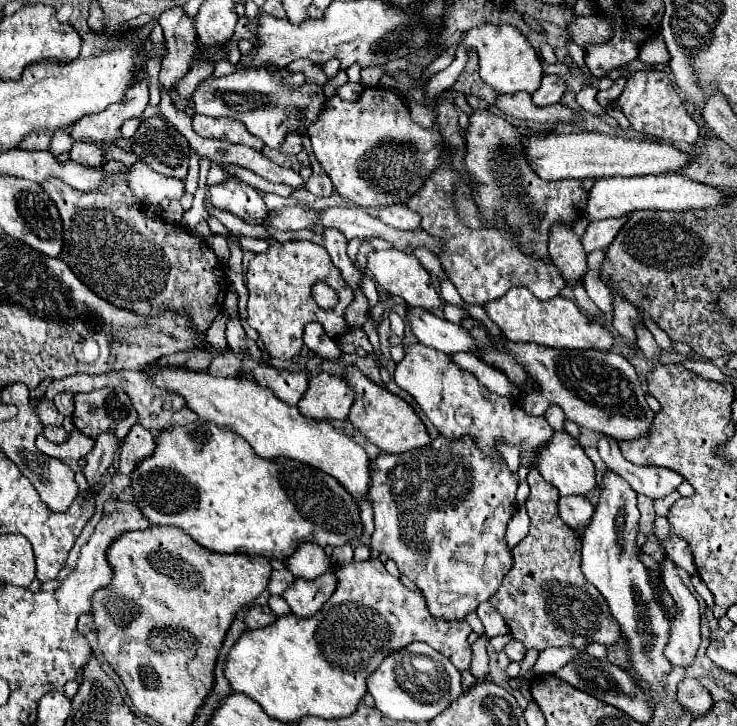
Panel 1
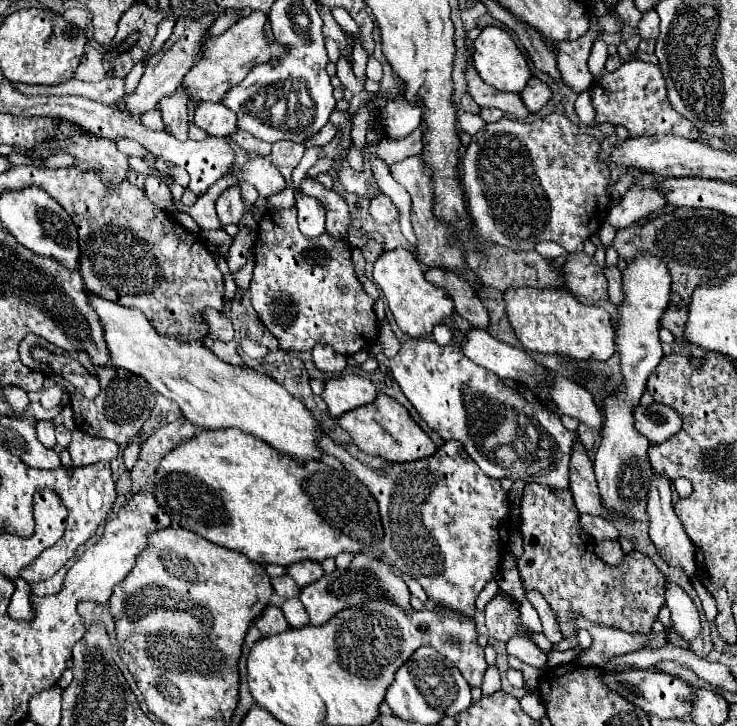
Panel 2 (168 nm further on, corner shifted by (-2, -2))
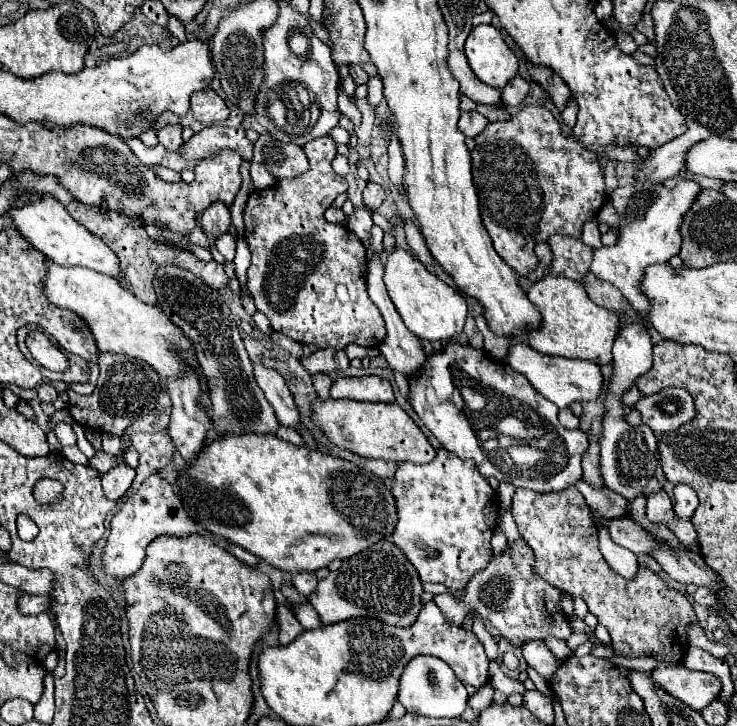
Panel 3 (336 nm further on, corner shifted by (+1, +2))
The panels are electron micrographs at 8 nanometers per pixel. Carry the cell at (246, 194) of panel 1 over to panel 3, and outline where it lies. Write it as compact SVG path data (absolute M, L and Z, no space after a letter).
M214 202L200 216L200 226L206 236L212 236L212 238L222 236L230 228L230 210L224 208L222 202Z

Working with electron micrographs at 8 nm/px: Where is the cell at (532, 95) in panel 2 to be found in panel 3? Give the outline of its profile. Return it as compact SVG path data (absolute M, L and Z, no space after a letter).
M514 76L504 88L502 88L502 104L504 106L520 106L524 96L528 94L528 82L522 76Z

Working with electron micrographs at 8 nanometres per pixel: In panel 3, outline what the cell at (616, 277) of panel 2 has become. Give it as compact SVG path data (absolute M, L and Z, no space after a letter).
M596 218L584 222L582 240L584 240L584 244L588 244L588 246L592 246L592 248L600 248L600 246L602 246L602 242L600 242L600 232L598 232L598 220L596 220Z

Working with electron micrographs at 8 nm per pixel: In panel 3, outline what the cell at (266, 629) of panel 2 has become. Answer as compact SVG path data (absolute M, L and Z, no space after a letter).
M278 606L276 620L278 620L278 626L280 626L280 642L282 642L282 646L290 644L296 636L300 636L304 632L302 624L296 620L294 612L288 606Z

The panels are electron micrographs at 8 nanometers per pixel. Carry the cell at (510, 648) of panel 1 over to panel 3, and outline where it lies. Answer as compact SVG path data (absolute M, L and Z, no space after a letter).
M526 642L522 646L522 652L526 662L546 680L556 674L556 668L560 668L560 664L564 664L564 660L558 660L544 642Z

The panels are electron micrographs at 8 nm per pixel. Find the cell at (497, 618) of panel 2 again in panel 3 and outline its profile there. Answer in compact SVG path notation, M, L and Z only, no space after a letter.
M518 538L514 542L508 540L508 548L492 556L484 572L472 576L464 602L476 616L488 620L512 646L520 646L524 640L544 640L548 636L566 640L572 634L572 626L560 608L562 596L556 586L534 576L534 552L524 538Z

